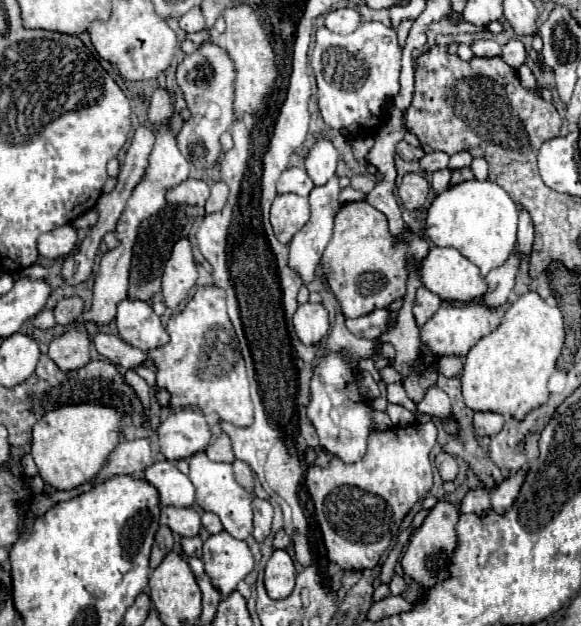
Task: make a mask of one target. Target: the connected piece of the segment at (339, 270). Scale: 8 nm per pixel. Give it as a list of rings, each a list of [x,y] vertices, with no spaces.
[[[366,201],[346,203],[334,225],[334,235],[326,247],[326,259],[322,253],[320,267],[326,271],[328,285],[338,299],[344,317],[362,317],[378,307],[388,307],[394,299],[402,299],[406,293],[408,271],[404,261],[414,257],[420,261],[428,251],[428,243],[416,237],[412,231],[406,231],[400,237],[400,243],[394,245],[394,239],[388,231],[386,217]]]

